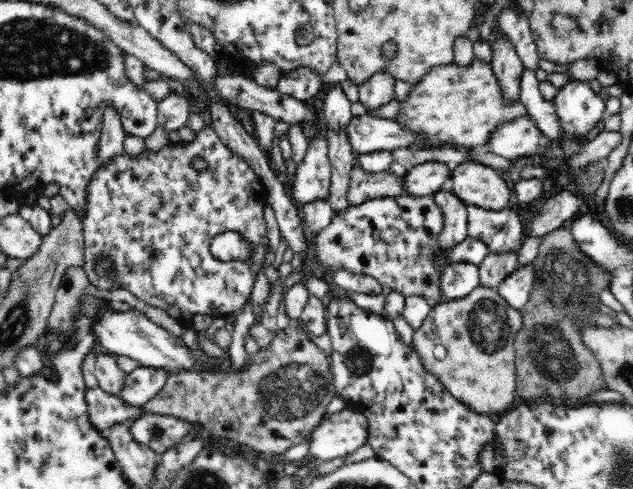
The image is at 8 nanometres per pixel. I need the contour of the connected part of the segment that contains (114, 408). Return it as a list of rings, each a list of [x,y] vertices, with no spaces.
[[[100,387],[87,388],[84,400],[90,426],[101,433],[108,432],[111,425],[133,421],[141,416],[139,407],[123,405],[117,395],[108,394]]]

